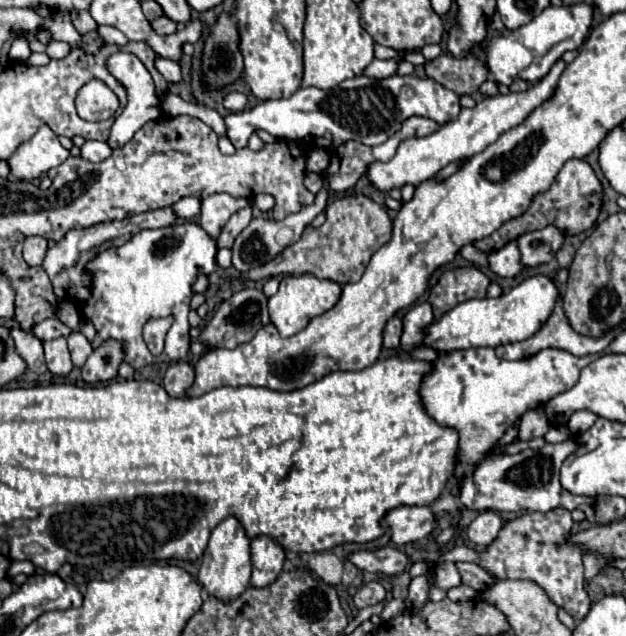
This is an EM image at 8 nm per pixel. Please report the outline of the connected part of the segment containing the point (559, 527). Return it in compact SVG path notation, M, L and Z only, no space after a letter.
M554 508L552 512L526 512L514 520L508 520L502 530L498 532L496 540L486 546L484 550L468 548L468 546L456 546L448 552L444 552L434 563L419 561L413 563L410 568L411 578L424 575L431 567L450 560L450 562L474 562L480 568L484 568L492 578L496 580L532 580L536 582L550 600L566 610L572 618L582 620L592 608L592 600L584 590L584 566L582 566L582 548L580 544L572 544L572 526L574 520L566 508Z

